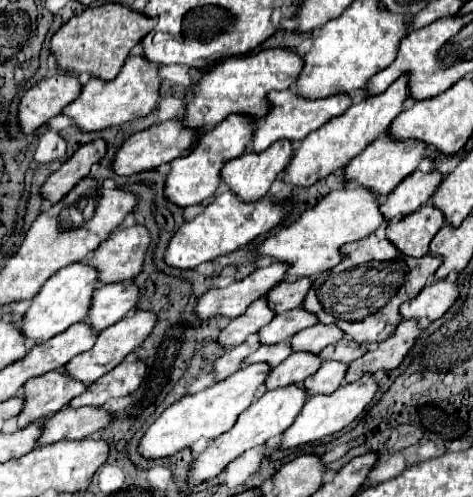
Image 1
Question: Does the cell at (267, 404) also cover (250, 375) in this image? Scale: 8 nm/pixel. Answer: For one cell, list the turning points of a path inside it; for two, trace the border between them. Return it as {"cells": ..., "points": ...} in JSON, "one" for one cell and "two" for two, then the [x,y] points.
{"cells":"two","points":[[213,440],[216,440],[221,434],[227,433],[232,429],[236,424],[237,418],[248,407],[251,407],[252,403],[255,403],[266,390]]}

